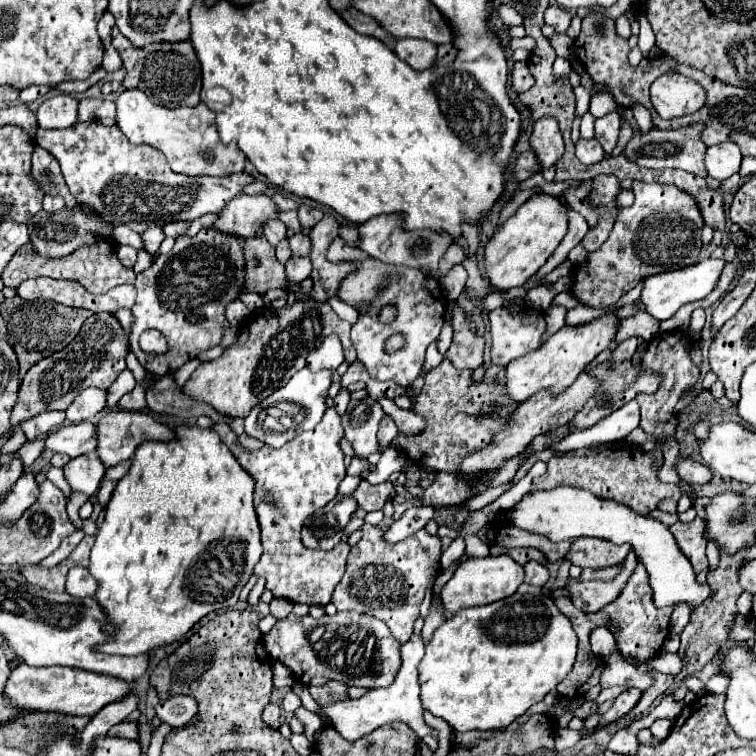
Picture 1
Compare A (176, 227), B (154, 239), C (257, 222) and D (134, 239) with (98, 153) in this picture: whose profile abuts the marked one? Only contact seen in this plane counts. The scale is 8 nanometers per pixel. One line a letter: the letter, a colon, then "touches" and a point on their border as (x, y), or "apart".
A: touches (176, 220)
B: touches (152, 227)
C: touches (229, 203)
D: touches (127, 226)

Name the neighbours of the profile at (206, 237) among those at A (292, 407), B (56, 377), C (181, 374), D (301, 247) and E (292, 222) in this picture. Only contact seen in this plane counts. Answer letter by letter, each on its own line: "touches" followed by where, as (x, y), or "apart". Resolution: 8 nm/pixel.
A: apart
B: touches (127, 341)
C: touches (184, 363)
D: apart
E: apart

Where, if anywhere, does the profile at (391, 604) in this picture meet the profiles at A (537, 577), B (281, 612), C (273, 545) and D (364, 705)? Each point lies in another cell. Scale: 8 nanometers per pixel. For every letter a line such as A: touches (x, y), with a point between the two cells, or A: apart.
A: apart
B: apart
C: touches (342, 575)
D: touches (408, 640)

